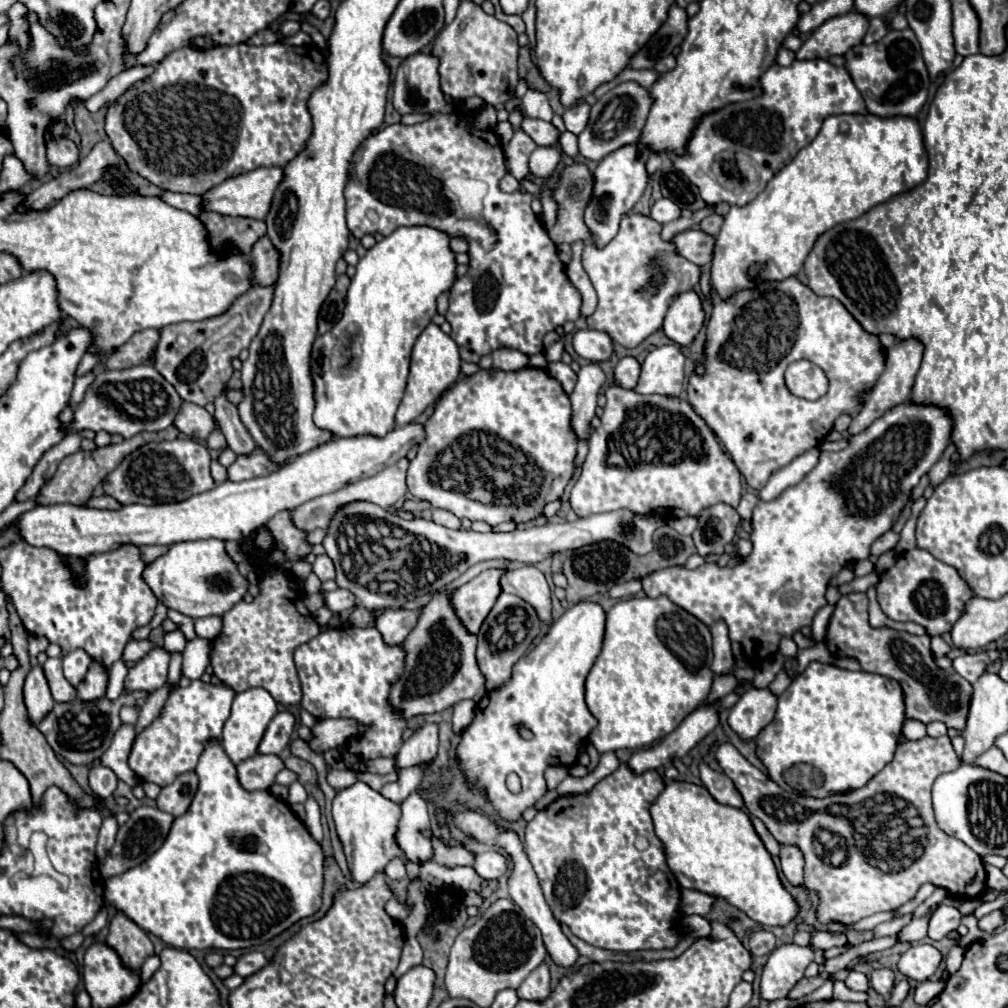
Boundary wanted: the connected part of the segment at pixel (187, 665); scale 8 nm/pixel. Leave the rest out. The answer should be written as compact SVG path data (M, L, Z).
M188 640L184 648L184 664L182 674L194 680L200 680L208 666L208 654L210 654L210 642L208 640Z

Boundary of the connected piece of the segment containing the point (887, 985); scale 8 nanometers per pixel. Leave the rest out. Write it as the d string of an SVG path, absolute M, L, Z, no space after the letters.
M876 968L870 976L870 986L878 994L888 994L894 988L894 972L890 968Z

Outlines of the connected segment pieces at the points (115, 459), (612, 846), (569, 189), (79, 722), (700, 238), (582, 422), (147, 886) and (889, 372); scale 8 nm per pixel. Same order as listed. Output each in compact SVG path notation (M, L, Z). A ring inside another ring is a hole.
M168 426L166 430L160 430L160 432L140 432L132 438L126 438L122 440L120 444L108 444L108 446L100 446L100 448L94 448L94 450L78 450L70 456L66 456L58 470L56 470L56 476L52 480L48 480L48 484L44 484L44 488L40 490L38 494L38 504L58 504L58 502L68 502L68 504L76 504L76 506L82 506L90 500L94 488L104 480L104 476L108 476L108 472L112 472L124 456L128 456L130 452L134 452L136 448L148 444L148 442L162 442L162 440L174 440L178 438L178 428L176 426Z
M620 764L620 768L610 774L608 778L604 778L600 784L594 786L592 792L588 794L578 794L578 796L568 796L568 798L558 798L556 802L552 802L548 808L540 810L536 814L536 818L532 822L528 822L526 826L526 842L524 842L524 852L528 856L528 860L534 866L534 872L540 880L540 886L544 890L544 896L556 916L558 922L564 922L574 936L578 936L580 940L596 946L596 948L604 948L610 952L636 952L636 950L664 950L664 948L674 948L682 936L686 936L686 928L682 924L682 914L680 910L680 884L676 880L676 876L672 874L668 862L666 862L666 850L662 840L656 836L654 826L652 826L652 816L648 812L652 800L656 800L656 796L662 792L664 782L656 772L644 772L640 776L628 772L626 764ZM638 836L644 836L648 840L648 848L646 850L636 850L634 842Z
M574 162L566 166L560 178L560 186L554 190L556 202L560 204L560 220L556 220L554 228L548 230L554 244L574 242L574 240L590 240L588 228L584 228L584 208L592 198L592 174L584 164Z
M108 698L96 700L96 704L80 704L80 700L68 704L54 704L54 710L38 724L38 730L44 734L46 742L56 756L62 756L70 764L92 764L98 760L112 744L114 732L120 728L120 698L110 702Z
M686 230L686 232L676 234L670 242L676 246L676 252L680 256L684 256L686 260L700 266L702 298L709 298L712 290L710 285L710 260L712 260L712 250L714 250L714 238L704 236L704 232L700 232L700 230Z
M596 362L582 366L578 372L578 382L574 392L570 394L570 402L572 402L572 428L580 440L588 438L588 434L592 432L590 420L594 418L596 398L604 382L606 374Z
M216 742L208 744L208 748L204 748L204 756L200 756L200 760L198 760L196 774L200 778L200 786L198 786L198 792L196 792L188 812L184 812L184 816L174 818L174 824L172 824L172 828L168 832L168 838L164 840L164 844L144 864L138 864L136 868L130 868L128 872L124 872L124 876L114 876L112 880L106 882L106 892L104 892L106 904L112 904L116 910L122 910L142 930L162 938L166 944L170 944L174 948L184 948L184 950L192 950L192 948L194 950L210 950L210 948L216 948L216 950L242 950L242 948L254 948L258 944L264 944L264 942L280 936L284 930L288 930L290 926L294 926L302 918L308 918L308 916L316 914L322 908L324 854L322 854L320 844L308 834L306 826L298 820L298 816L290 810L290 806L284 800L278 800L276 796L272 796L270 790L254 790L254 792L244 790L240 786L240 782L238 782L234 762L228 758L224 748L220 744L216 744Z
M904 340L904 342L896 342L888 352L886 352L886 368L884 372L880 374L876 386L872 388L870 392L870 398L868 402L862 406L862 410L854 416L850 428L848 428L848 434L860 434L864 432L874 420L878 420L886 410L898 406L898 404L904 404L908 398L910 398L910 392L912 392L912 384L914 384L914 378L916 378L916 372L920 368L920 362L922 362L922 344L918 340Z

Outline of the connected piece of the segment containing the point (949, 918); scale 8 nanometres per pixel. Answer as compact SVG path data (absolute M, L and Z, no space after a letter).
M940 904L928 922L928 936L932 940L942 940L948 932L952 932L960 926L960 920L962 920L962 916L954 906Z

